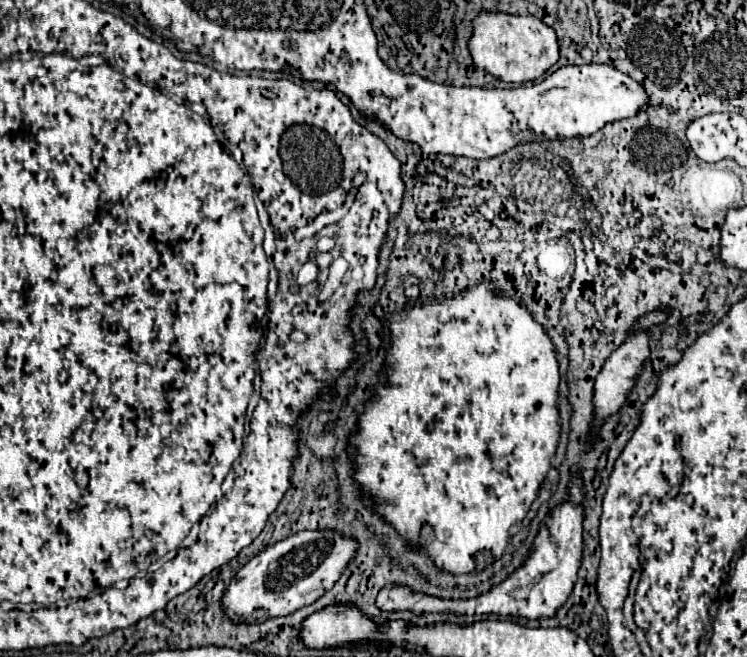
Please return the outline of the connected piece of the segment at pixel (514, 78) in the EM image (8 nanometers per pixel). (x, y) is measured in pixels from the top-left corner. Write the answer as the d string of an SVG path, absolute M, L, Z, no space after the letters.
M482 12L474 20L474 34L468 42L470 54L476 66L484 68L492 76L520 84L534 82L544 76L544 72L558 60L558 40L556 32L542 24L534 16L512 16L512 14L490 14Z

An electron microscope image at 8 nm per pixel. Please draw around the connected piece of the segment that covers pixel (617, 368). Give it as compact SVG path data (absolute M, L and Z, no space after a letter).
M650 312L648 316L640 318L638 324L636 324L636 330L634 334L606 360L602 372L596 376L596 384L594 384L594 424L598 426L606 416L614 414L624 402L626 402L626 396L634 384L634 378L642 372L642 362L648 358L648 332L646 328L654 326L654 324L660 324L666 320L666 314L664 312Z

